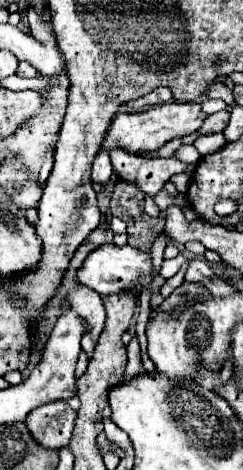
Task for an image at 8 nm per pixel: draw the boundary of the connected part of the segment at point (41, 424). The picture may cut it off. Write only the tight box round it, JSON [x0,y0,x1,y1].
[25,401,75,449]

